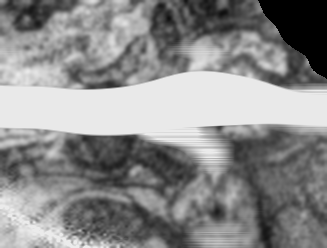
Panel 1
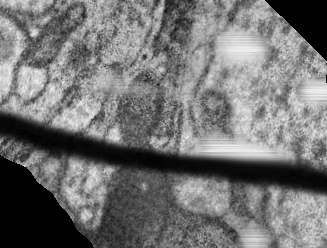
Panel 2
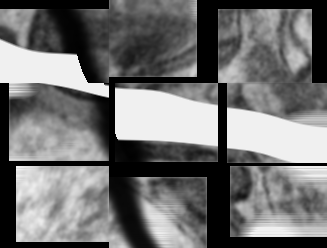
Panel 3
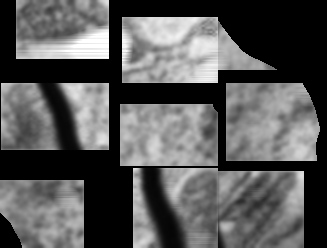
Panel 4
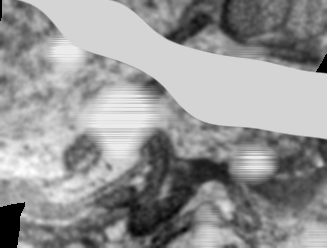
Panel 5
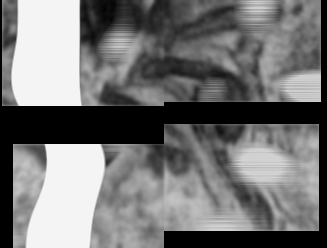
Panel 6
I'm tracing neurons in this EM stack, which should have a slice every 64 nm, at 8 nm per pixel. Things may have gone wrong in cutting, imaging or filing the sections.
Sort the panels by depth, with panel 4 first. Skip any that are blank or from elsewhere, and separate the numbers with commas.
4, 1, 2, 6, 3, 5

